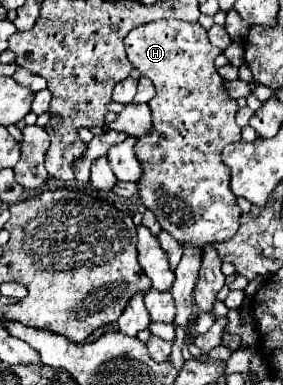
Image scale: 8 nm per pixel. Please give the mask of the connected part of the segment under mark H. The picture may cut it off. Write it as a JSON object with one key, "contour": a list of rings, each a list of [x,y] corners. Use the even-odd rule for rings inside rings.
{"contour":[[[159,20],[147,26],[135,28],[125,38],[125,52],[129,62],[141,76],[149,78],[157,94],[149,100],[149,108],[153,114],[153,124],[149,134],[137,138],[135,142],[135,156],[143,166],[143,176],[139,178],[139,194],[143,196],[143,206],[149,208],[161,228],[169,232],[181,244],[189,242],[203,248],[209,240],[231,238],[239,228],[241,210],[235,202],[233,192],[229,190],[229,168],[221,162],[221,150],[227,144],[241,140],[241,128],[235,124],[237,102],[231,100],[223,88],[223,80],[215,68],[215,58],[221,54],[221,48],[215,48],[207,40],[207,32],[201,24],[191,24],[183,20]],[[161,194],[169,196],[171,212],[167,214],[161,206]]]}

